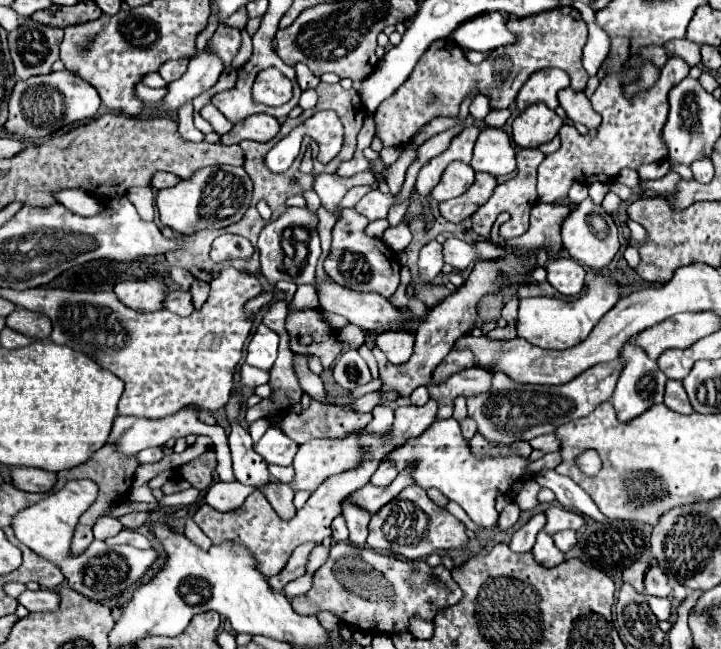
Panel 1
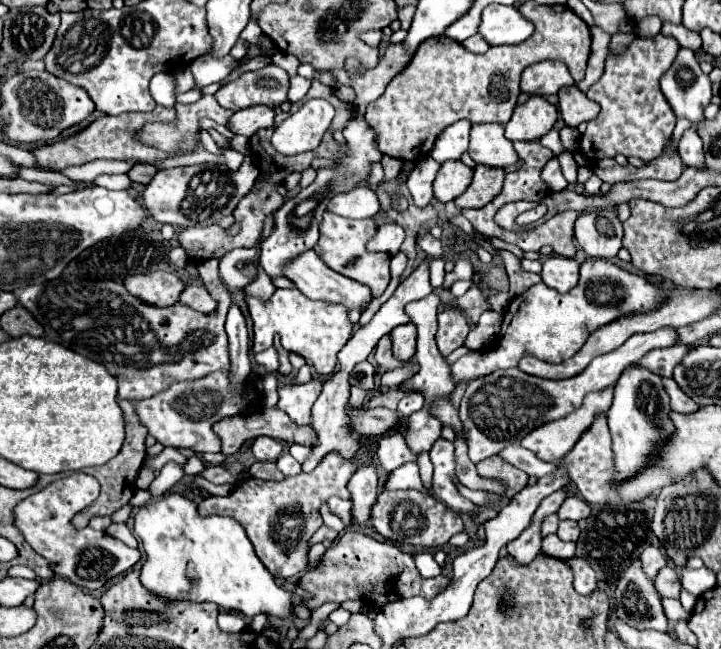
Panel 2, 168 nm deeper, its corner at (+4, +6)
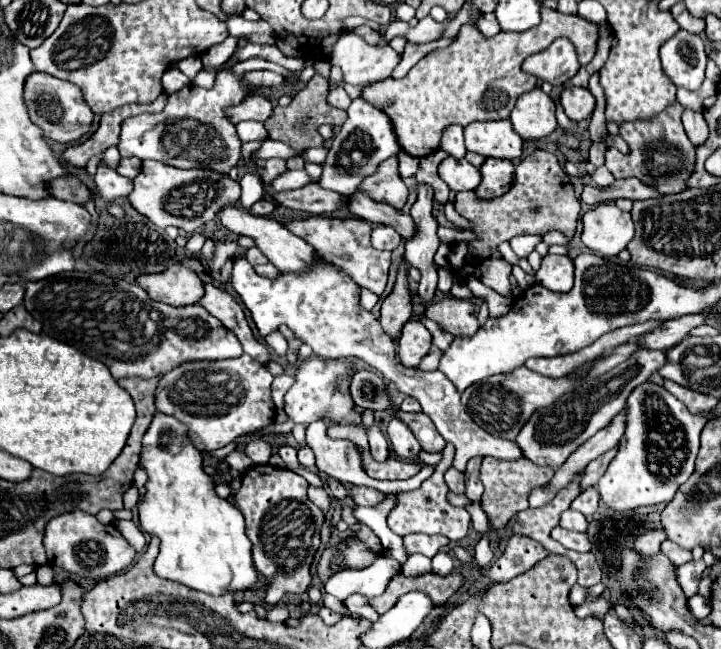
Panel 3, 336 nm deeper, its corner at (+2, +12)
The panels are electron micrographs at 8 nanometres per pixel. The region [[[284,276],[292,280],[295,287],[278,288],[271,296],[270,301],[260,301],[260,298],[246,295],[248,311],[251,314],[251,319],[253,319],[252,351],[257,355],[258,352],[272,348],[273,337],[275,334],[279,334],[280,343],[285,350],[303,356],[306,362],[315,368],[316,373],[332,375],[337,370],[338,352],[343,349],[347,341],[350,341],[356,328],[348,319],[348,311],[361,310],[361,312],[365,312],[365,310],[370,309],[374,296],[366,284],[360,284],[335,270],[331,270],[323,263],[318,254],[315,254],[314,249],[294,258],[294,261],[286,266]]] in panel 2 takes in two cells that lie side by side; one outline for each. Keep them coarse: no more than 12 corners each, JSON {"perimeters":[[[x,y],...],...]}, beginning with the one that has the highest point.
{"perimeters":[[[314,249],[284,276],[307,298],[370,309],[374,296],[323,263]],[[278,288],[246,295],[255,355],[274,335],[332,375],[356,326],[340,304]]]}

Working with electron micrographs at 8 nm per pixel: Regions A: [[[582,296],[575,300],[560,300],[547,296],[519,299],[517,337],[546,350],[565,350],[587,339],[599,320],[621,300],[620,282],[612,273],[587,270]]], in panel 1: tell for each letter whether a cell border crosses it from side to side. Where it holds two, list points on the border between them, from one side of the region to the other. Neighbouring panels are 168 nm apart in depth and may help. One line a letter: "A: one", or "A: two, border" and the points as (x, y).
A: one

